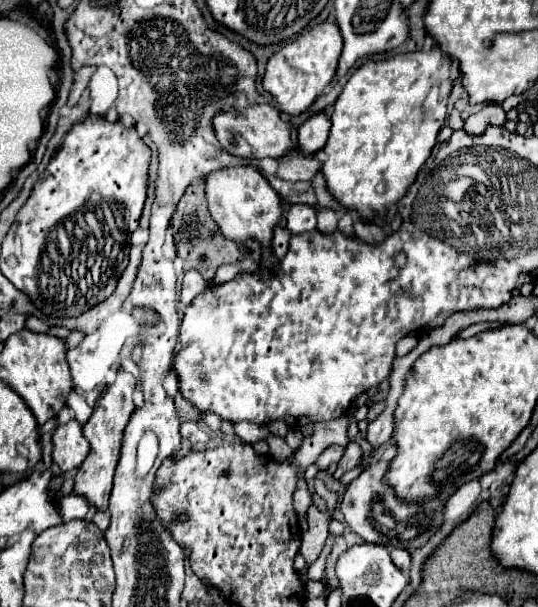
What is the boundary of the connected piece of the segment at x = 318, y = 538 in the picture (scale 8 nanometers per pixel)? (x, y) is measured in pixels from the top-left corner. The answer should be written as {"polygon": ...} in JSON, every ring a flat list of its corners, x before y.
{"polygon":[[329,492,328,510,323,513,317,509,317,505,313,503,309,513,307,513,307,523,309,523,309,529,301,535,301,549,299,553,305,557,305,567,301,571,297,571,301,583,307,583,309,577,309,569,311,565,317,561,317,557,321,555,323,547,325,547,325,541,329,537,329,521,333,519,332,515,338,506,337,493]]}

